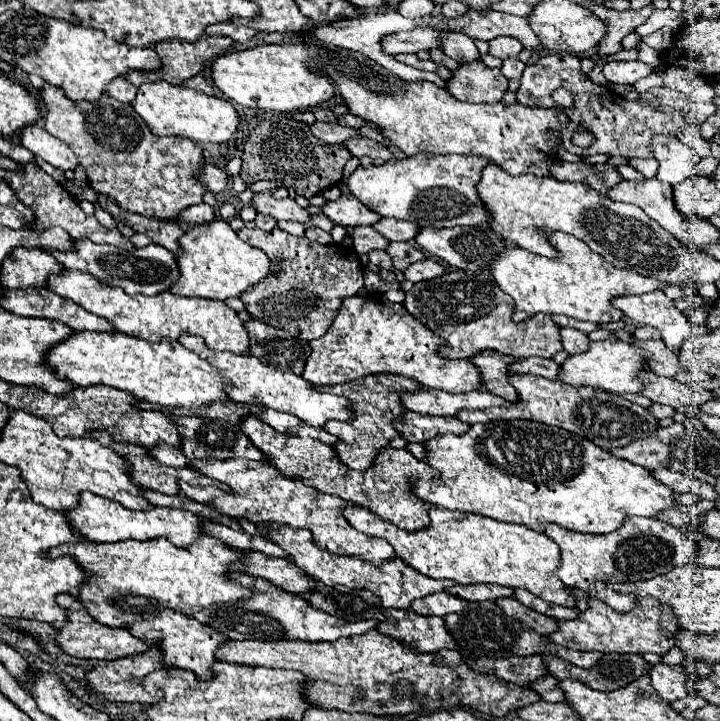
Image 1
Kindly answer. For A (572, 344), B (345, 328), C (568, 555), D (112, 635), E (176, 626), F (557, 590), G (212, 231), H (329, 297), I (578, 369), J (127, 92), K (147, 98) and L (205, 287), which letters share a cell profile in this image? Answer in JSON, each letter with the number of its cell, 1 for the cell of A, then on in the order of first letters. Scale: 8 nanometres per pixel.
{"A":1,"B":2,"C":3,"D":4,"E":5,"F":6,"G":7,"H":8,"I":9,"J":10,"K":11,"L":7}

